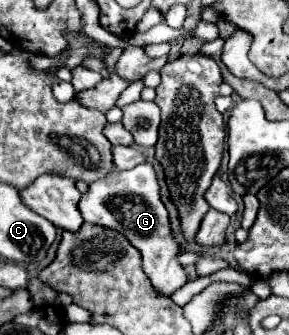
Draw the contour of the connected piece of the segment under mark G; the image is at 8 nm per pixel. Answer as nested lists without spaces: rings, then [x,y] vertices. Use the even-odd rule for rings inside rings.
[[[145,162],[137,168],[123,172],[113,170],[109,172],[109,176],[95,180],[95,184],[91,184],[87,192],[81,196],[79,212],[85,222],[101,224],[127,236],[127,240],[141,252],[143,270],[149,274],[149,280],[159,294],[169,296],[187,282],[185,270],[177,262],[179,244],[171,238],[167,210],[159,198],[159,184],[151,164]],[[123,202],[127,204],[127,210],[119,210],[119,204]]]

